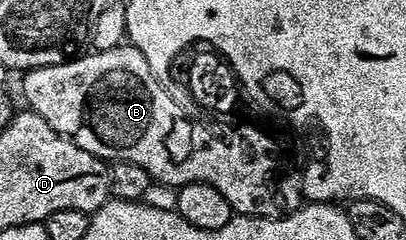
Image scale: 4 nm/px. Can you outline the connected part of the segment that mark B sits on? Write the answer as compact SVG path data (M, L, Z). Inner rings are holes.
M123 47L121 49L113 49L112 51L104 51L103 53L91 52L89 55L83 55L75 60L67 61L64 65L53 65L52 67L44 67L43 69L31 69L23 77L26 78L22 81L22 93L26 96L27 103L30 104L27 106L33 112L38 113L40 119L45 119L62 137L70 138L81 149L88 151L92 155L96 155L104 162L113 163L115 161L123 161L124 163L136 163L136 167L144 167L144 171L148 171L151 182L159 185L181 187L199 181L205 185L216 187L216 191L220 191L220 195L224 195L224 199L228 199L228 203L239 217L267 217L273 221L278 221L281 217L290 217L297 209L301 209L304 204L304 194L299 178L278 177L278 165L274 162L274 157L268 150L257 149L250 141L238 141L235 145L229 145L224 138L217 137L214 134L217 132L211 126L204 125L200 121L191 121L187 117L186 112L172 99L172 95L168 95L168 91L164 91L164 87L158 82L156 75L152 71L152 67L148 67L148 59L144 59L144 55L138 49Z

